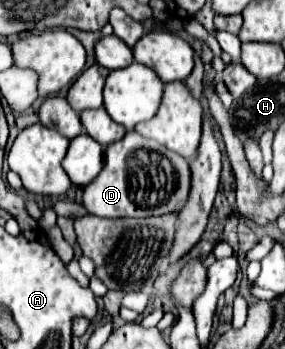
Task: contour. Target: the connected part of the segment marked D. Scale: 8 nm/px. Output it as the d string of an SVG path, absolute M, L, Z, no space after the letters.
M128 131L120 141L110 143L104 151L104 169L84 187L82 205L90 215L118 217L152 217L178 211L190 191L190 167L182 155L154 143L136 131Z

